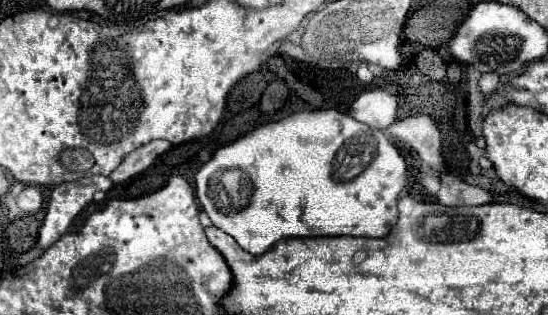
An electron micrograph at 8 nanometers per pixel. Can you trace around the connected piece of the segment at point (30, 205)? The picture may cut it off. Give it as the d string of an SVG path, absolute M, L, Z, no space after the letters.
M24 187L24 191L18 195L16 201L18 201L18 207L28 213L36 213L42 205L42 197L40 197L38 187Z

